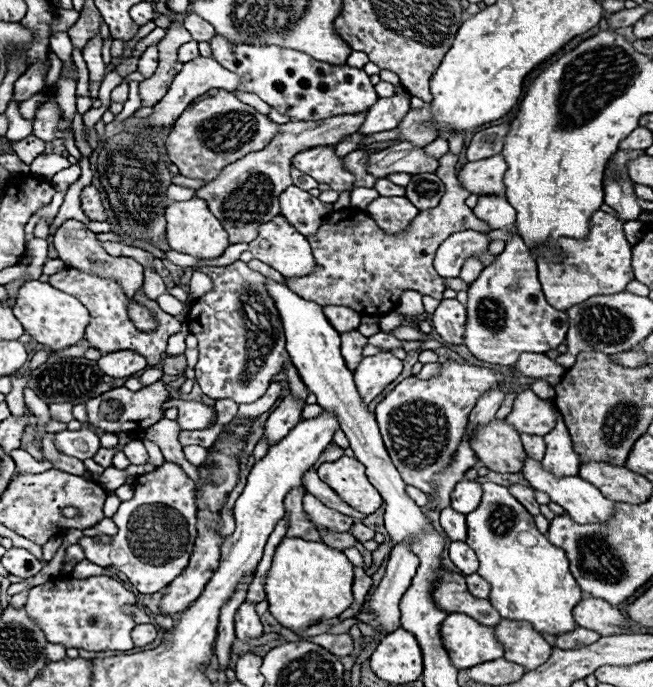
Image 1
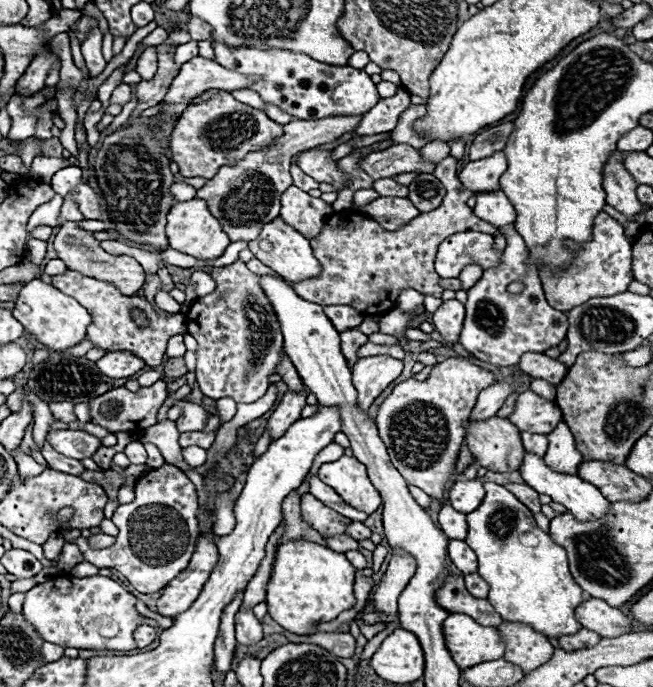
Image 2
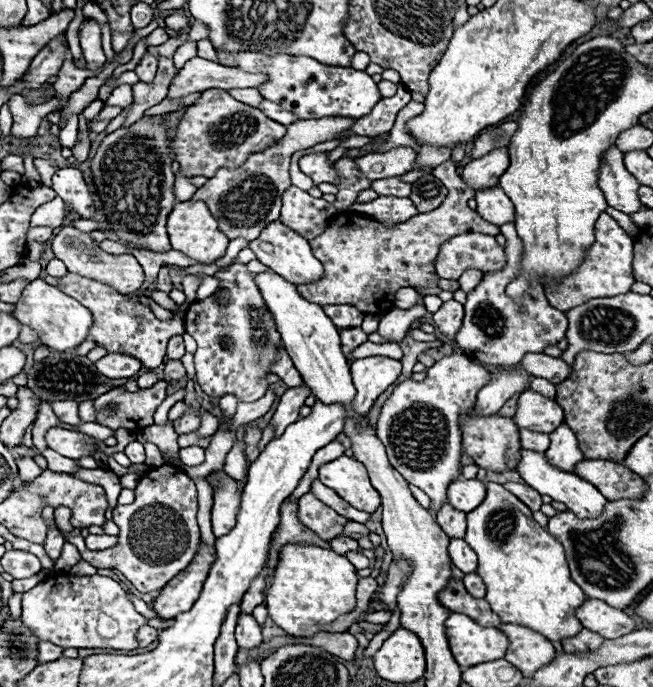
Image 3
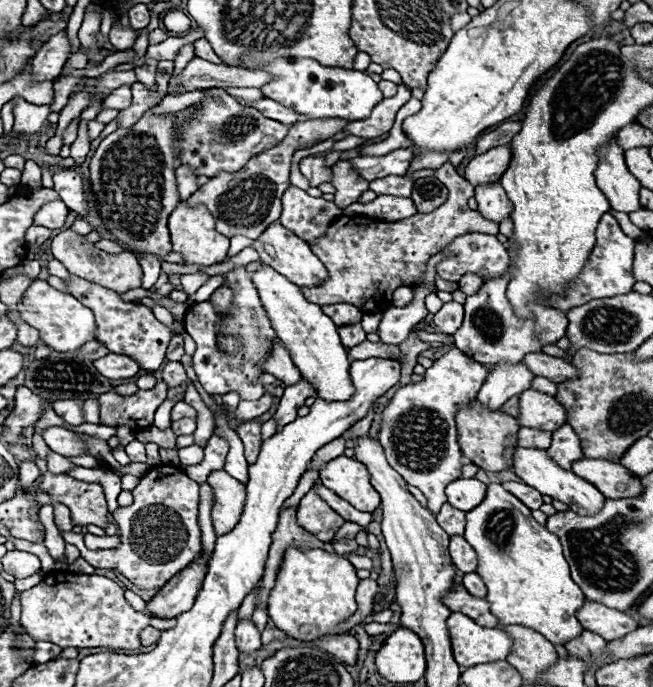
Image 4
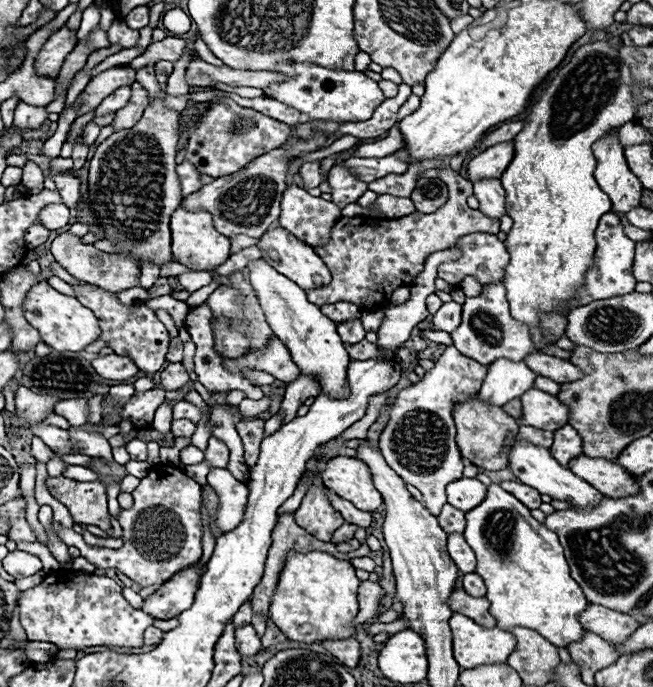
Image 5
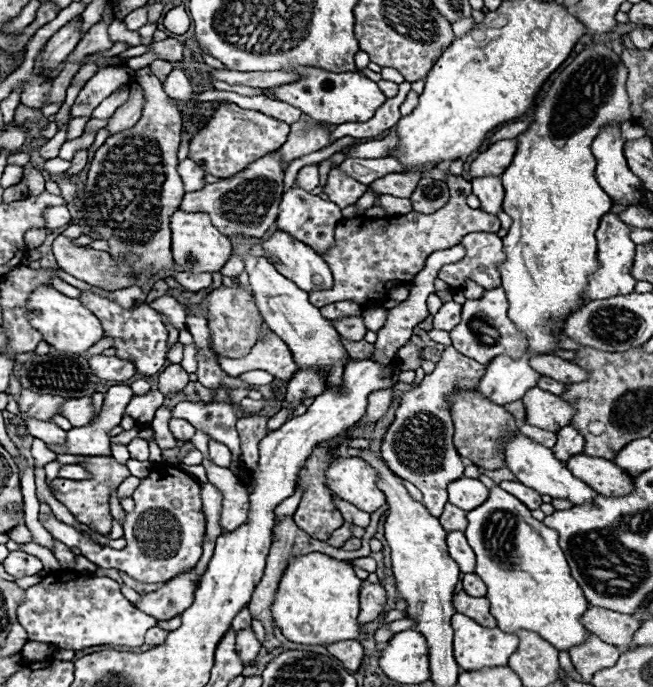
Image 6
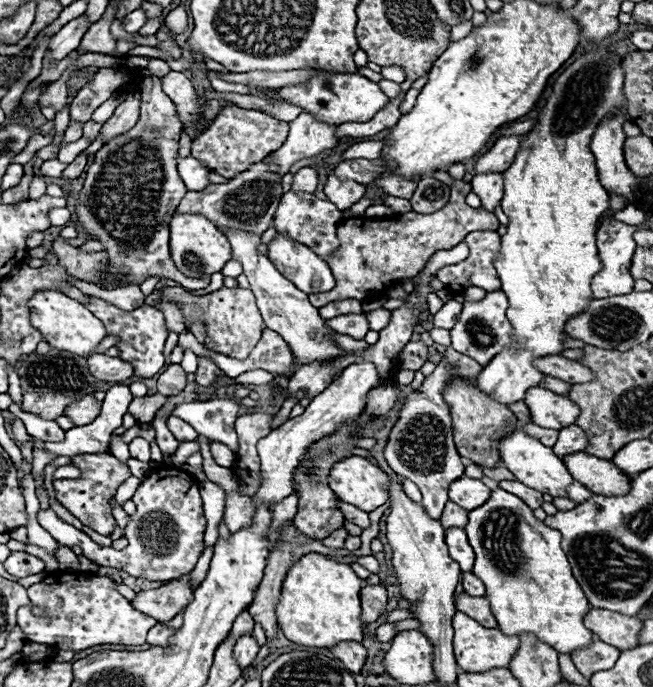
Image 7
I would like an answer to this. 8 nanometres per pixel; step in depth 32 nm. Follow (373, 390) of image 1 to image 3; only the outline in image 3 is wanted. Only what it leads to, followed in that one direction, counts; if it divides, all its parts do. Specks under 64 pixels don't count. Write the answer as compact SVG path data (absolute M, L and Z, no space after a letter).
M388 356L360 358L352 364L352 378L356 386L356 398L352 408L358 414L368 414L374 400L392 384L402 372L402 362Z

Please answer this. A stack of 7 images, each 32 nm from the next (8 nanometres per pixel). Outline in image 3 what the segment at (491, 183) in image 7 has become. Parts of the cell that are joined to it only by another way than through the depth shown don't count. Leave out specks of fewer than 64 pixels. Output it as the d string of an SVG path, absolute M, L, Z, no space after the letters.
M488 188L476 192L476 212L492 224L506 224L514 220L514 204L506 198L502 188Z

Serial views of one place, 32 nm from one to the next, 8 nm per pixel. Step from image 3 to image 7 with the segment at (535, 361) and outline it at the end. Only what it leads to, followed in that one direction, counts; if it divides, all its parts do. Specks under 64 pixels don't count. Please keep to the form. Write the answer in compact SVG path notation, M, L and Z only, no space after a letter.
M542 356L542 358L536 358L534 366L542 374L558 378L558 380L568 382L568 384L578 384L582 380L592 380L594 378L592 372L586 366L578 364L576 360L562 358L562 356Z

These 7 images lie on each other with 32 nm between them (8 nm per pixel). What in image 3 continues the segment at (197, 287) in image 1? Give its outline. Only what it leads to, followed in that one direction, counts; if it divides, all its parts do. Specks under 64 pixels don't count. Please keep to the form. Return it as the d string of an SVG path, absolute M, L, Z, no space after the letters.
M197 273L195 276L201 279L201 283L196 291L197 301L204 300L204 298L211 296L218 289L219 282L214 276L208 276L203 273Z

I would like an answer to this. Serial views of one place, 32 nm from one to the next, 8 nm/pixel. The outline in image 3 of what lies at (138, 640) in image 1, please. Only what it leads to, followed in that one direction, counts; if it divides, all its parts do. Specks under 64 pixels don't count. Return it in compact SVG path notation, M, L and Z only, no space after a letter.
M142 626L142 628L136 632L136 640L138 640L140 648L152 644L156 638L158 638L158 630L152 628L152 626Z

